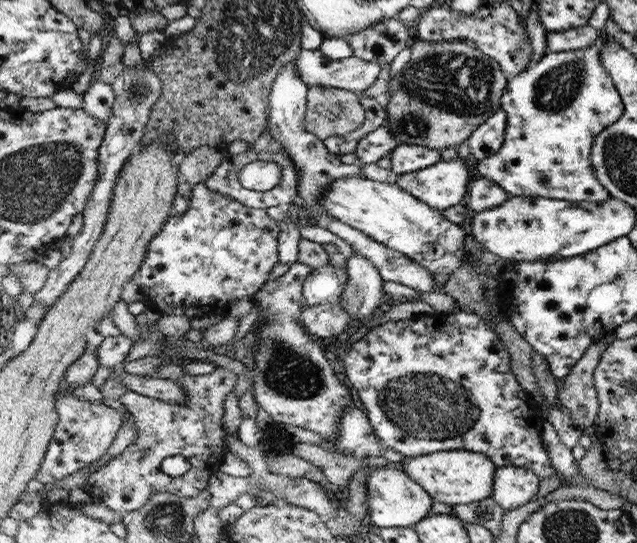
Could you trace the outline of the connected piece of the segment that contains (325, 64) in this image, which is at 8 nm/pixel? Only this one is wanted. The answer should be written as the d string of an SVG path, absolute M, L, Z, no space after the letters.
M304 48L294 61L294 66L308 88L322 85L360 93L377 81L382 67L374 61L365 61L354 55L339 60L327 59L320 49Z

